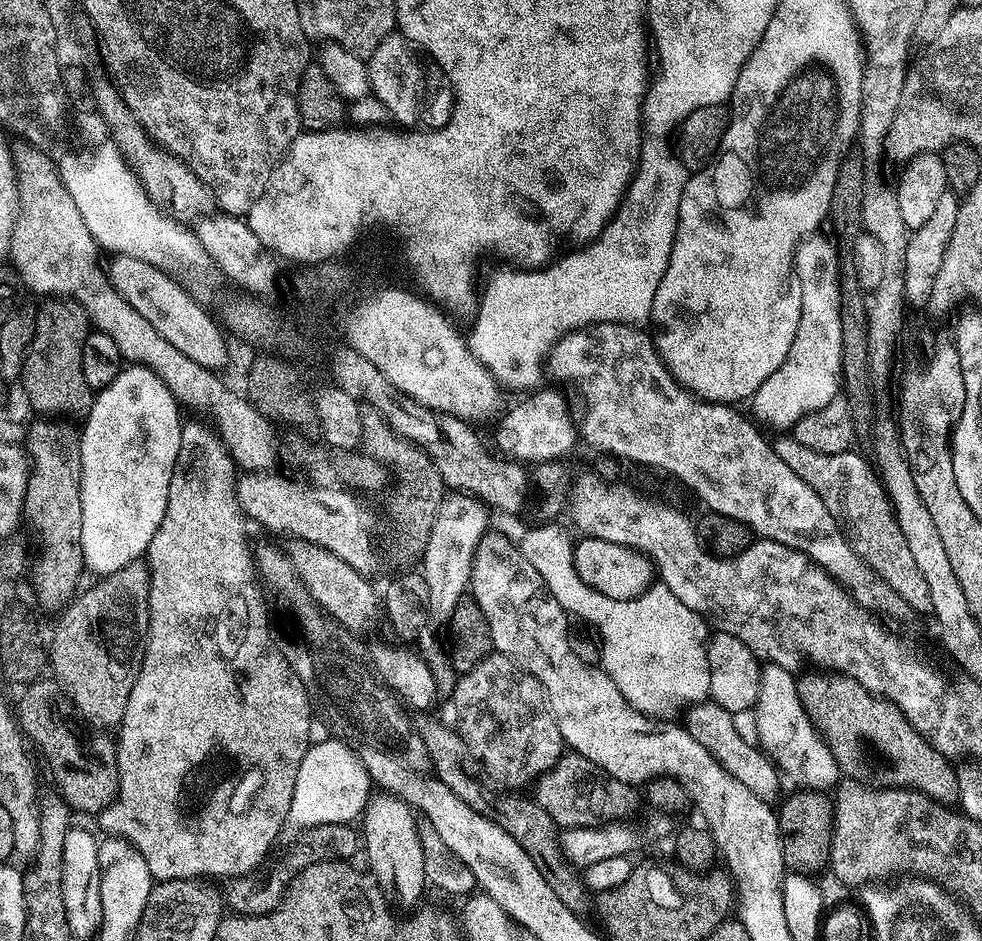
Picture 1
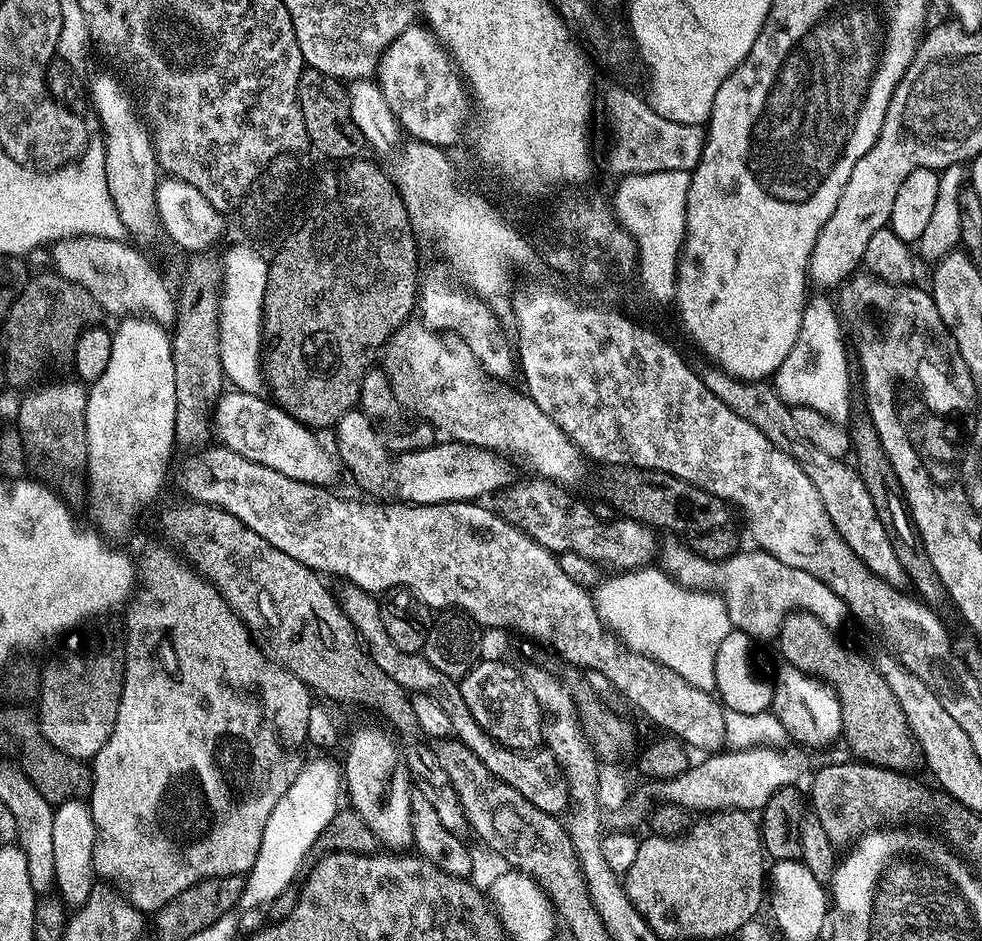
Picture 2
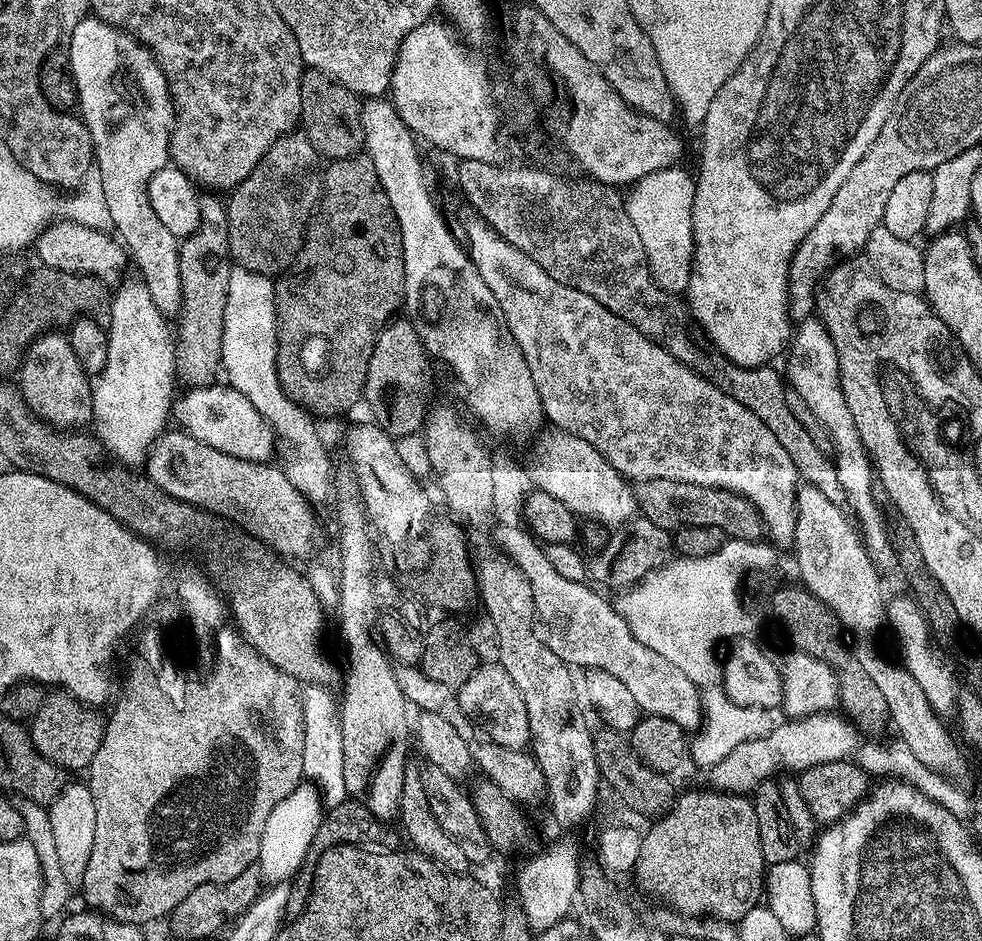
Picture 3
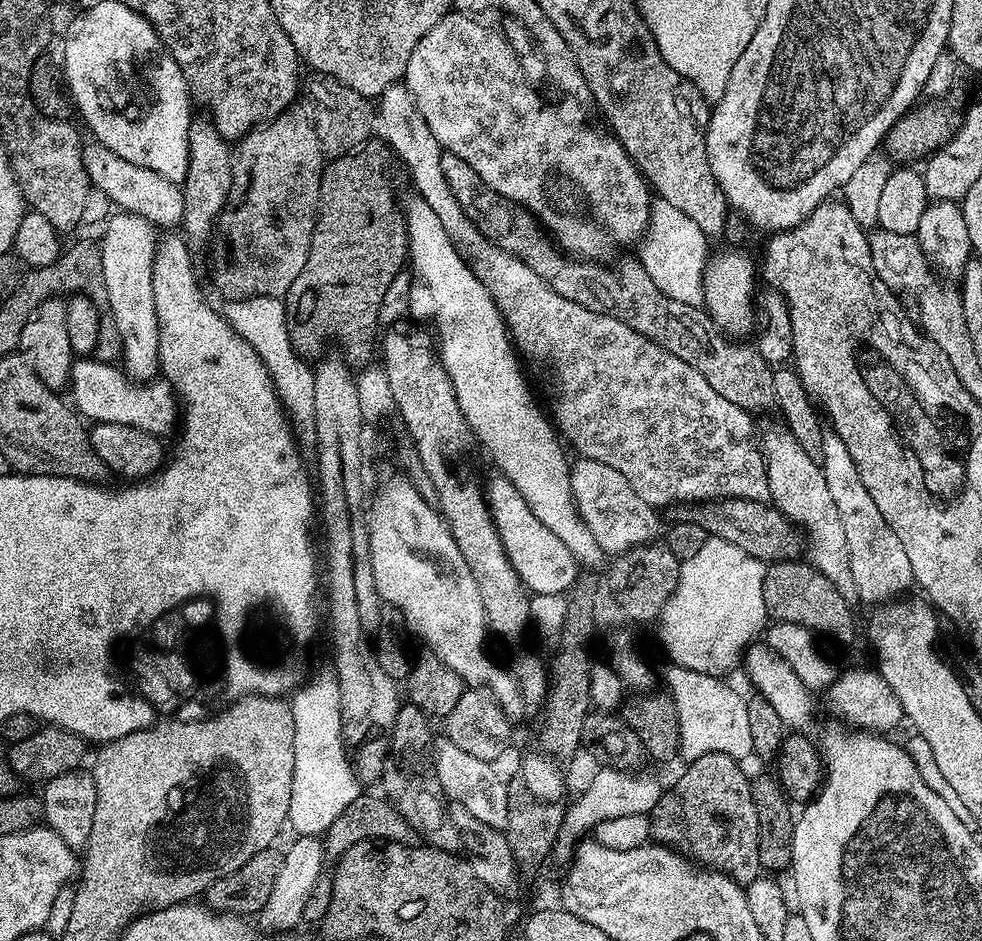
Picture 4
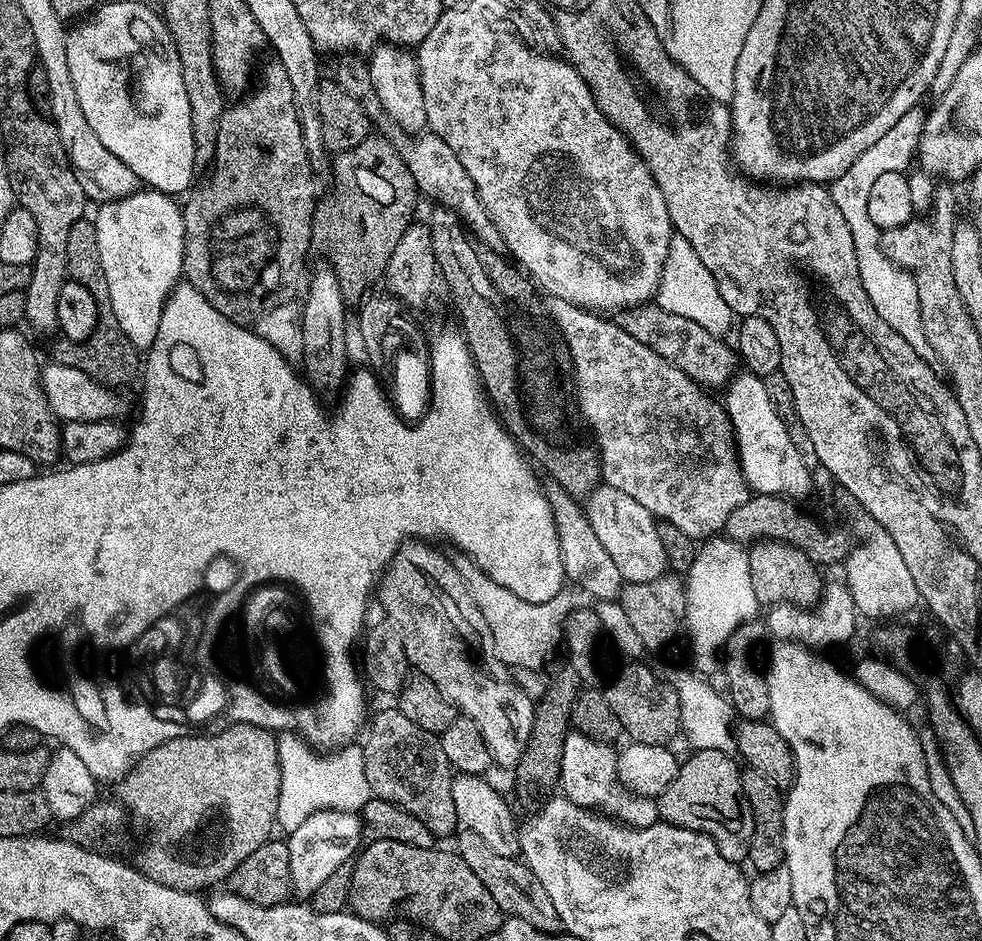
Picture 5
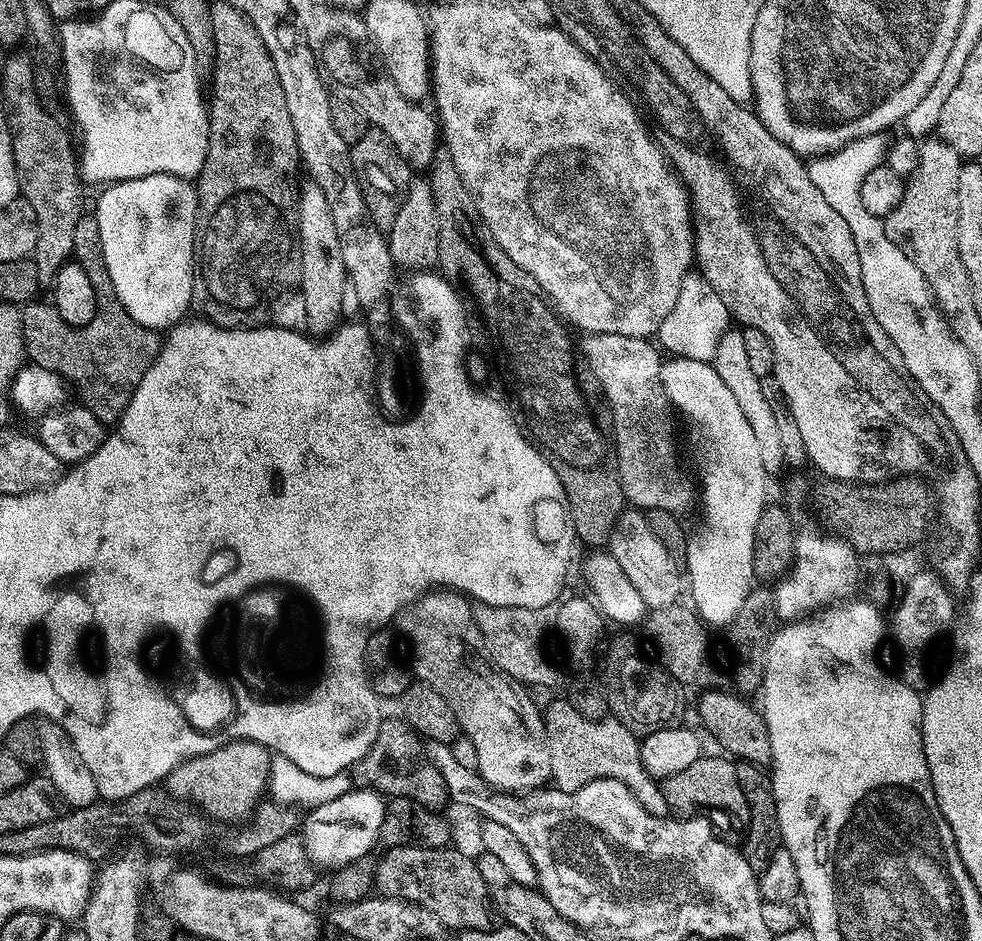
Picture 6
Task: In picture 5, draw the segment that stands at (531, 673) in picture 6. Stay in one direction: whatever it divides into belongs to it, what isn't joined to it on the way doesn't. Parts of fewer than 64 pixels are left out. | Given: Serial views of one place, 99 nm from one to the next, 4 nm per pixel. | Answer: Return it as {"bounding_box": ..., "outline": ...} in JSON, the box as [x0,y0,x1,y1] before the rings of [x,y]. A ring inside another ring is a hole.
{"bounding_box":[448,548,586,669],"outline":[[[456,548],[452,552],[448,556],[451,565],[457,570],[459,578],[470,593],[470,598],[474,600],[490,628],[496,659],[513,669],[540,669],[544,662],[551,658],[557,646],[559,649],[563,641],[565,619],[572,609],[583,605],[586,594],[577,584],[568,582],[549,602],[527,602],[518,594],[494,582],[464,551]]]}

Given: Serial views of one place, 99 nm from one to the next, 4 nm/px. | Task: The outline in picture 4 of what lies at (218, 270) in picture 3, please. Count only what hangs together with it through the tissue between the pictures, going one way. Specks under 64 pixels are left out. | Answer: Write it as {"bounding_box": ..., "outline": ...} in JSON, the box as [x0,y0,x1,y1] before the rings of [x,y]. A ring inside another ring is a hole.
{"bounding_box":[182,119,233,249],"outline":[[[193,119],[188,131],[188,165],[182,178],[184,190],[182,232],[193,249],[202,247],[204,243],[205,247],[213,239],[220,215],[224,212],[228,201],[232,181],[233,149],[229,141],[218,134],[211,119],[203,119]]]}

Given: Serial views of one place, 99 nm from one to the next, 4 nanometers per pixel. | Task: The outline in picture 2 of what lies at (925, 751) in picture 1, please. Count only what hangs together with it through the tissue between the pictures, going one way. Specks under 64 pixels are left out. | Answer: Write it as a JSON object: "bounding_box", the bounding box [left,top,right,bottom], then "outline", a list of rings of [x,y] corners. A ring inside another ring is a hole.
{"bounding_box":[778,612,918,773],"outline":[[[792,612],[782,622],[778,637],[783,663],[824,681],[836,691],[842,712],[842,740],[848,743],[857,761],[907,773],[918,760],[918,745],[898,698],[894,698],[894,690],[886,686],[886,678],[882,678],[871,659],[851,652],[835,636],[833,629],[809,612]]]}

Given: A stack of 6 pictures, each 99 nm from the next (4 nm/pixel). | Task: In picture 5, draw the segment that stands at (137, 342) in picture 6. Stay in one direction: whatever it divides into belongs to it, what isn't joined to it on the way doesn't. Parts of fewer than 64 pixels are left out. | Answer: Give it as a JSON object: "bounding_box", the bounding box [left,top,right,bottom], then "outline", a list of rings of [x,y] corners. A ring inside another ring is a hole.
{"bounding_box":[51,218,138,389],"outline":[[[85,218],[70,226],[70,239],[66,241],[66,258],[69,277],[82,282],[82,286],[86,286],[86,290],[94,294],[94,302],[98,302],[100,307],[100,321],[94,334],[90,334],[90,338],[82,342],[75,344],[73,340],[57,339],[57,344],[52,348],[51,359],[74,370],[82,370],[82,374],[90,374],[94,382],[104,384],[108,388],[123,389],[125,387],[123,384],[135,372],[137,375],[138,350],[118,326],[118,318],[114,318],[114,310],[110,307],[110,290],[106,286],[106,274],[102,266],[102,258],[98,254],[98,230],[91,219]]]}

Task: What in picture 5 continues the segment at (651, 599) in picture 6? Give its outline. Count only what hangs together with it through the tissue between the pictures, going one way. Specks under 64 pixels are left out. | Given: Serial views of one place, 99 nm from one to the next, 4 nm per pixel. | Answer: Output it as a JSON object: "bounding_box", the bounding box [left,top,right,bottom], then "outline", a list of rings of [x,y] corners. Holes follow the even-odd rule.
{"bounding_box":[586,483,669,584],"outline":[[[601,483],[588,493],[586,511],[590,526],[594,526],[594,534],[598,534],[606,554],[610,554],[614,566],[618,566],[618,574],[628,584],[650,582],[669,571],[666,550],[662,550],[662,541],[658,539],[656,517],[646,510],[646,506],[634,502],[630,494],[622,494],[622,490],[614,490],[614,486]]]}

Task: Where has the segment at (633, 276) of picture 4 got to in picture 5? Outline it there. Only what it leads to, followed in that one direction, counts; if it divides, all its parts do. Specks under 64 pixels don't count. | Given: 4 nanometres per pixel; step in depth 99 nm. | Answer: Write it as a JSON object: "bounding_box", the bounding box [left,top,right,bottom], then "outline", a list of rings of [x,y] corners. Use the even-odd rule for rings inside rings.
{"bounding_box":[382,119,738,389],"outline":[[[385,119],[383,123],[382,134],[391,142],[394,150],[398,150],[402,162],[406,162],[406,170],[410,170],[414,178],[417,193],[421,197],[429,196],[430,199],[436,200],[432,202],[454,210],[460,215],[468,230],[474,233],[486,247],[493,252],[503,253],[506,247],[498,226],[494,226],[486,206],[482,206],[481,193],[477,192],[470,174],[466,174],[466,166],[458,162],[458,154],[454,154],[454,150],[450,150],[450,146],[446,146],[446,142],[442,142],[442,138],[438,138],[436,132],[424,130],[419,134],[413,134],[399,128],[393,120]],[[654,302],[625,308],[619,313],[618,323],[622,330],[626,330],[626,334],[630,334],[630,338],[638,338],[642,346],[666,358],[666,362],[673,364],[705,389],[723,389],[738,371],[737,349],[727,339],[710,334],[710,330],[702,330],[702,326],[698,326],[698,322],[690,322],[690,318],[681,318],[679,314],[662,310]]]}

